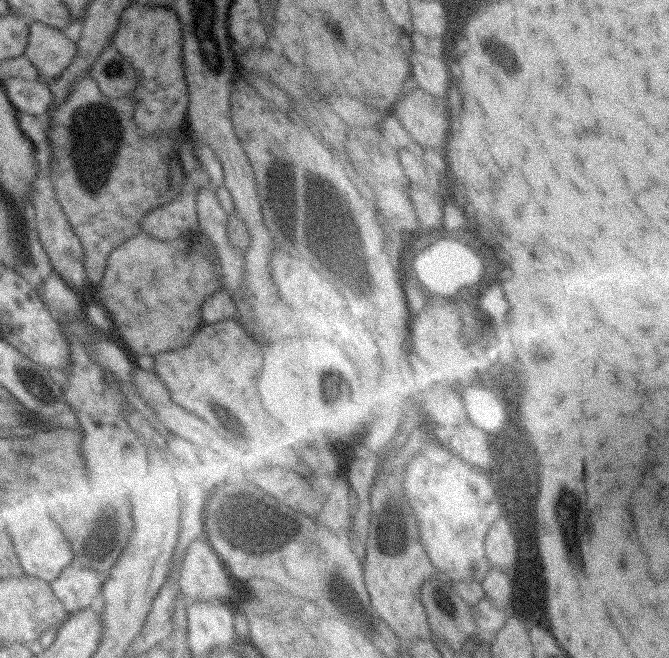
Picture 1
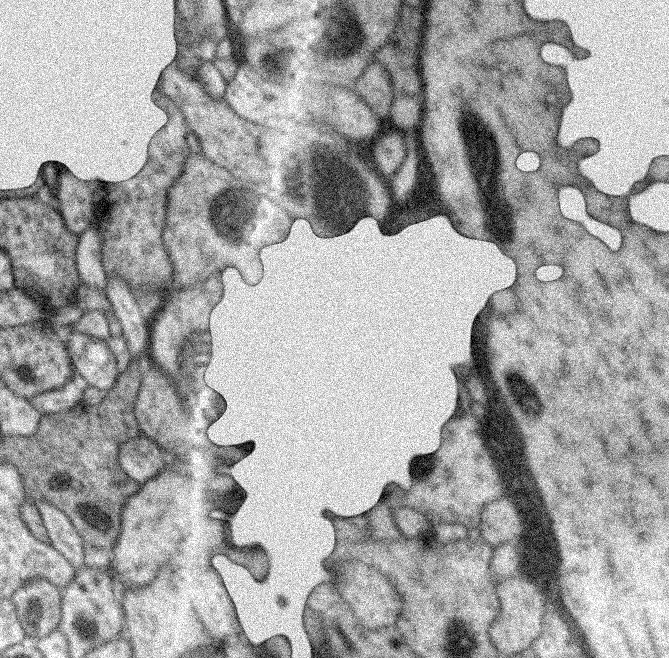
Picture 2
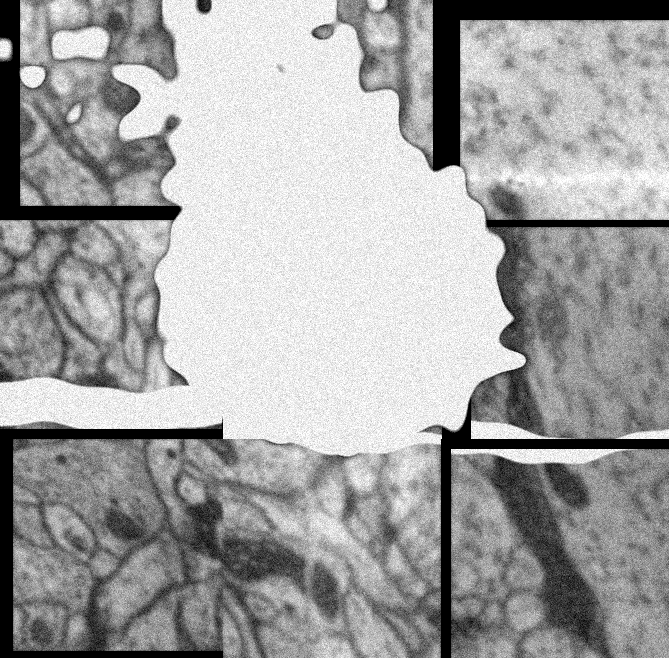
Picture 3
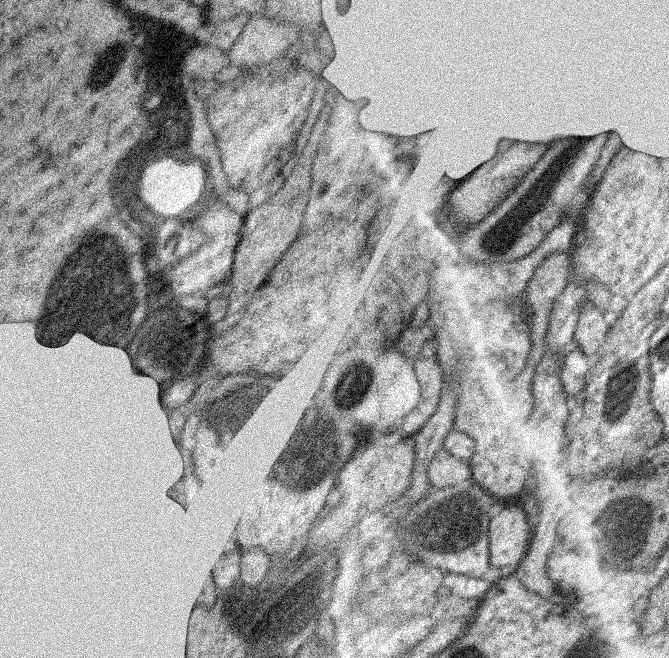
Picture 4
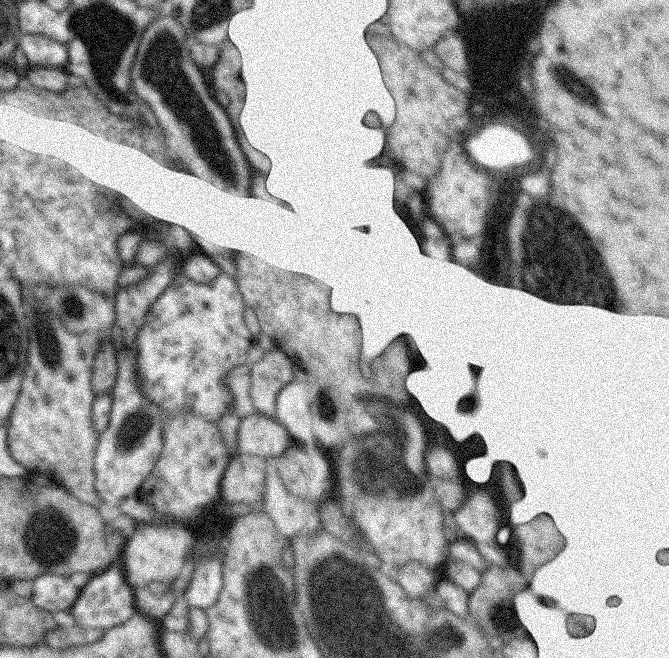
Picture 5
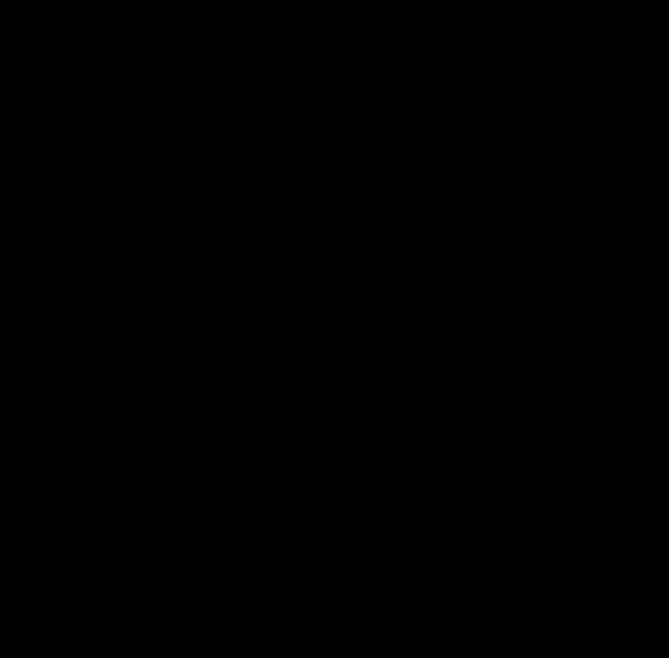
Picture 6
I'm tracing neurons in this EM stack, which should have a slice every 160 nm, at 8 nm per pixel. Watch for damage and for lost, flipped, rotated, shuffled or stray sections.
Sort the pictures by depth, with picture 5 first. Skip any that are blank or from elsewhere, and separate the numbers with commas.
5, 4, 1, 3, 2

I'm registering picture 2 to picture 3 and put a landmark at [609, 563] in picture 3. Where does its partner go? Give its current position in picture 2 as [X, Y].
[574, 517]

